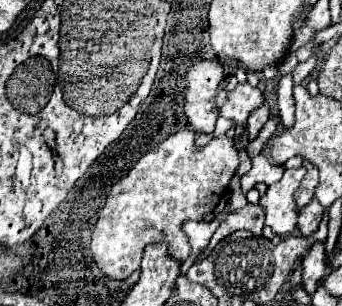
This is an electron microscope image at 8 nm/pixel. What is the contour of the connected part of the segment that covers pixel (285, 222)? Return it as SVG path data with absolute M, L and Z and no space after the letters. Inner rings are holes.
M286 169L284 177L270 185L264 195L260 195L260 205L266 213L264 225L268 225L276 235L290 235L296 227L298 209L294 203L294 193L304 177L306 169Z

